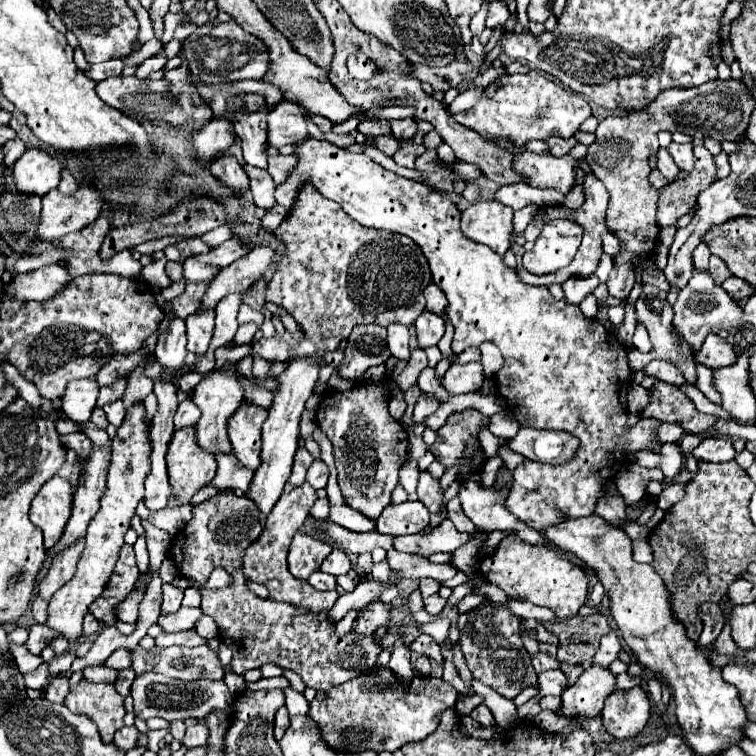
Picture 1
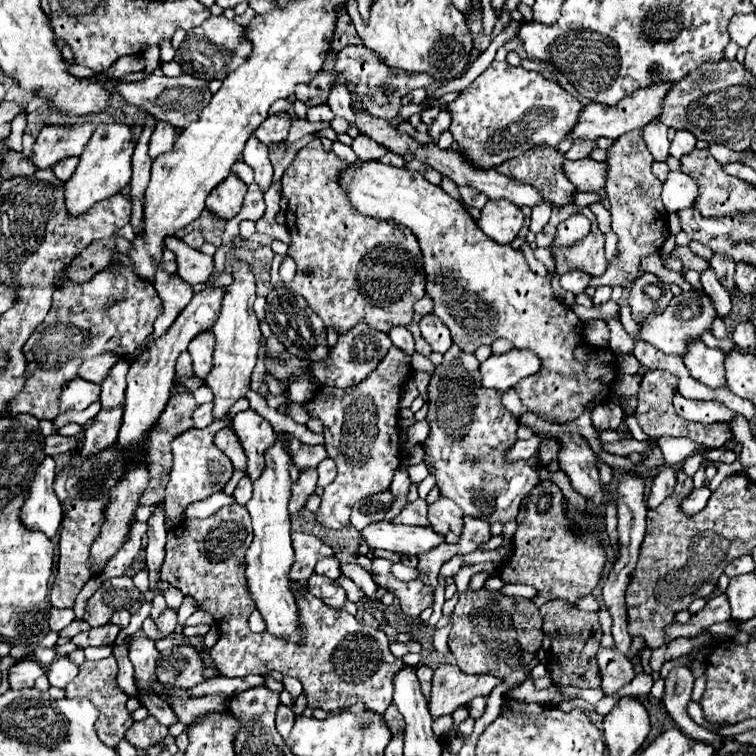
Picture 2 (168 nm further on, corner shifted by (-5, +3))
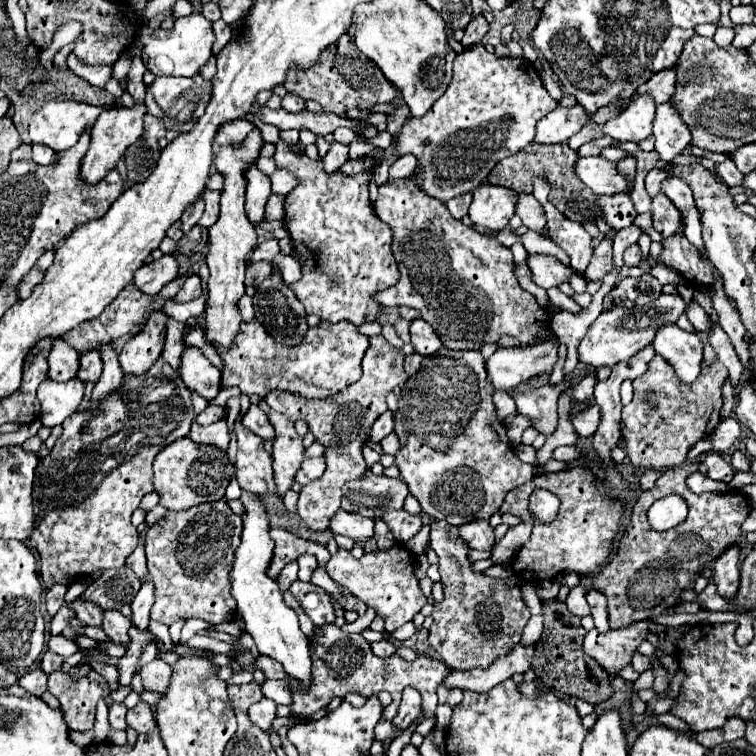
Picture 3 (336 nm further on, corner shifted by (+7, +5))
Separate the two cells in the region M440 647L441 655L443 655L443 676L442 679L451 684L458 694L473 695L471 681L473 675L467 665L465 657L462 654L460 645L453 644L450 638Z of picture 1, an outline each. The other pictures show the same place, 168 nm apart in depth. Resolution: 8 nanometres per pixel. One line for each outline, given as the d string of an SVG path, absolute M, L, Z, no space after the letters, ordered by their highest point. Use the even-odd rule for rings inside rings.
M447 637L446 641L440 647L441 655L443 655L443 676L442 679L451 684L458 694L467 694L469 696L473 695L473 691L468 689L461 677L459 676L456 667L453 663L453 642L450 641L450 638Z
M453 644L453 663L456 667L456 670L461 677L461 680L463 680L464 685L472 691L471 688L471 681L473 680L473 675L470 672L470 668L467 665L467 662L465 660L465 657L462 654L462 650L460 649L460 645Z

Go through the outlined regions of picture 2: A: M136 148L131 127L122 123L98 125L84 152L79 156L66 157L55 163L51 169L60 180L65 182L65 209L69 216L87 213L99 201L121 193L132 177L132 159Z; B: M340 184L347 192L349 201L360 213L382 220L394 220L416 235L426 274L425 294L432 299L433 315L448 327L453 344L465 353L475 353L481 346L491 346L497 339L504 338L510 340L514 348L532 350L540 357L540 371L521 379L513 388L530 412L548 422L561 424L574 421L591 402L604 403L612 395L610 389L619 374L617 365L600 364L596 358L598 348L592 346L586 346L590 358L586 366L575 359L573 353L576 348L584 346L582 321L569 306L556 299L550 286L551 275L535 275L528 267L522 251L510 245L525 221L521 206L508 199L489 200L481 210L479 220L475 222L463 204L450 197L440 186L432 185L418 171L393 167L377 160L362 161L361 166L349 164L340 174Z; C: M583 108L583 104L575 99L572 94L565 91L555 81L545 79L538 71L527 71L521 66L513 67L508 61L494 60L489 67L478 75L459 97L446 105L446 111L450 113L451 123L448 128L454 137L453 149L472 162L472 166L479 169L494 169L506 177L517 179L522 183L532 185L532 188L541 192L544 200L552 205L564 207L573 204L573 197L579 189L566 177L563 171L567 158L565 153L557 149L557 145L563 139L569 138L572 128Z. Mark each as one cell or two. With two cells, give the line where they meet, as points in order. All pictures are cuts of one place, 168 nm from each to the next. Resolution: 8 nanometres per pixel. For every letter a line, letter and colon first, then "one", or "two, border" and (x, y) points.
A: two, border (79, 156), (75, 170), (64, 181)
B: two, border (477, 222), (477, 226), (493, 240), (502, 244), (509, 244)
C: two, border (556, 147), (544, 144), (534, 146), (495, 167)

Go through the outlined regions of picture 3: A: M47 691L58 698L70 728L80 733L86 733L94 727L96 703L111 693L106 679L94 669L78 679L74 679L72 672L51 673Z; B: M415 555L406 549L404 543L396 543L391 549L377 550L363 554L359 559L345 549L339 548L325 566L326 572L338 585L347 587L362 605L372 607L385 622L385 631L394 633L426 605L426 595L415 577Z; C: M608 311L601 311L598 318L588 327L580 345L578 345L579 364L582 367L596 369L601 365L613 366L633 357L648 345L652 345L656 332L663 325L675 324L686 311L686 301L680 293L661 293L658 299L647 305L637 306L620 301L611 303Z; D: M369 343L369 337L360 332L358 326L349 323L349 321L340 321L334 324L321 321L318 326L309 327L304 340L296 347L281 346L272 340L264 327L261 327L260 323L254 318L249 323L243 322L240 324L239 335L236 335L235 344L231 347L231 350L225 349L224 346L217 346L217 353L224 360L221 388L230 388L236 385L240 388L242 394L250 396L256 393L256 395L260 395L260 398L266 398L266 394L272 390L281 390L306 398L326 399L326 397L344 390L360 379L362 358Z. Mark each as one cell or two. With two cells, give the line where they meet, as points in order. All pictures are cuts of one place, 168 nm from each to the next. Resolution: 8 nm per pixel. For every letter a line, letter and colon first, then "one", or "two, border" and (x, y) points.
A: one
B: one
C: one
D: one

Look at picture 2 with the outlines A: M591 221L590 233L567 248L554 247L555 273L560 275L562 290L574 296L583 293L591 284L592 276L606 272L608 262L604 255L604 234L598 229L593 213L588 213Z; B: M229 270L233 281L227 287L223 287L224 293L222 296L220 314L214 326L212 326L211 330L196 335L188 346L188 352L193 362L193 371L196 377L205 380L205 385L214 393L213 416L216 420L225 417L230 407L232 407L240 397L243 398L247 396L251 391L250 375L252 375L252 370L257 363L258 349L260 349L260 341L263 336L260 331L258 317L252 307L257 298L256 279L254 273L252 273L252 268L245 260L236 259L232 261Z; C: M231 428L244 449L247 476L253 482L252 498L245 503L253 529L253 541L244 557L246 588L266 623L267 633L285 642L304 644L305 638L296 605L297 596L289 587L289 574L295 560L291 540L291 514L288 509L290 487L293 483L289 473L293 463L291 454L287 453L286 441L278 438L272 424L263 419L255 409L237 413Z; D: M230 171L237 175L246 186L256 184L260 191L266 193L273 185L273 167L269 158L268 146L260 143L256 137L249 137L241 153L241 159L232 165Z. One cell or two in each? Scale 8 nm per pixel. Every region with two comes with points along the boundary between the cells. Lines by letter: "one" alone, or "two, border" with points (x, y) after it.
A: two, border (560, 275), (566, 271), (579, 269), (591, 276)
B: two, border (211, 329), (214, 340), (212, 368), (205, 380)
C: two, border (279, 438), (264, 453), (264, 468), (253, 482)
D: two, border (242, 158), (253, 172), (252, 181), (254, 183)

